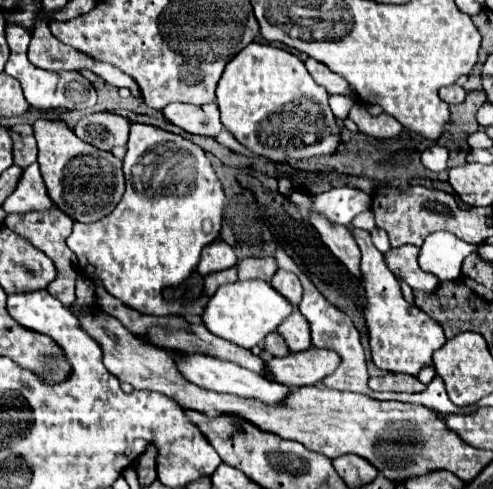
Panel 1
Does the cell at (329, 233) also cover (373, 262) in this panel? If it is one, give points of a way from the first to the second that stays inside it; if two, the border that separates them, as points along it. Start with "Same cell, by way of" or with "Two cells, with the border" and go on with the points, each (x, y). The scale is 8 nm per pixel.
Two cells, with the border (350, 226), (352, 237), (356, 240), (356, 243), (358, 244), (358, 247), (361, 251), (360, 267), (363, 271), (364, 278), (360, 281)

